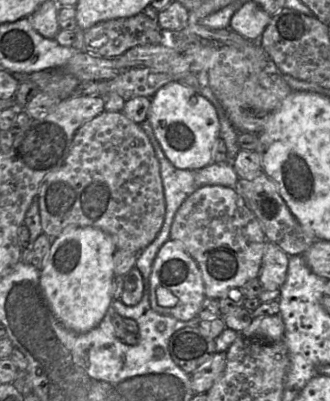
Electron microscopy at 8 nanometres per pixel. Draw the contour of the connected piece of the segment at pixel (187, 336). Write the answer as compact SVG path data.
M199 326L185 327L171 336L169 353L175 364L192 374L216 353L215 339L209 337Z

